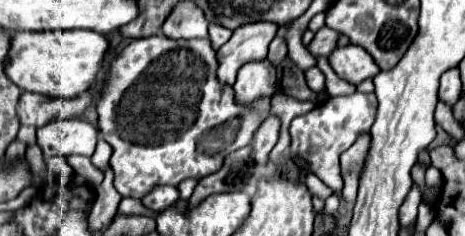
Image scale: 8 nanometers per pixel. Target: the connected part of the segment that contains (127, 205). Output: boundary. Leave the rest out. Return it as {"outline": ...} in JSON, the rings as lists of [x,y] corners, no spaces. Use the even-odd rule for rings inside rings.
{"outline":[[[123,198],[121,204],[119,204],[119,212],[125,214],[125,216],[149,216],[155,218],[157,214],[153,213],[152,210],[145,208],[141,204],[141,200],[133,200],[133,198]]]}

